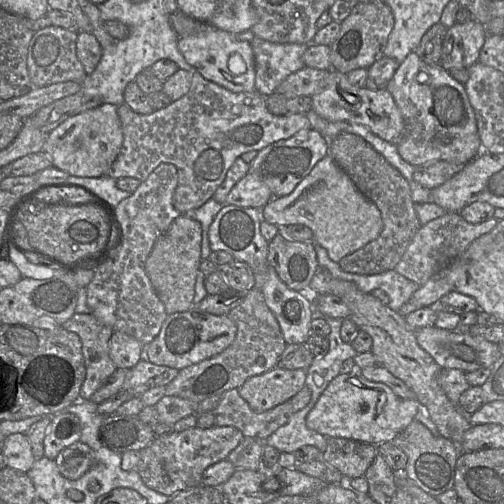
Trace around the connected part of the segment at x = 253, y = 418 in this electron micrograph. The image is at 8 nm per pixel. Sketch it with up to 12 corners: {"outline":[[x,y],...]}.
{"outline":[[234,388],[222,395],[215,425],[265,441],[304,408],[311,391],[256,412]]}

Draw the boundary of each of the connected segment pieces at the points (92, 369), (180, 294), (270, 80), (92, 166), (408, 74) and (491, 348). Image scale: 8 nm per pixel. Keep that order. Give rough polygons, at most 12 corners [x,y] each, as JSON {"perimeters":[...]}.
{"perimeters":[[[91,312],[62,326],[80,337],[86,369],[80,398],[90,400],[117,369],[114,330]],[[177,217],[145,271],[166,313],[193,308],[202,227]],[[254,36],[255,90],[270,96],[305,67],[308,45]],[[118,107],[62,122],[42,151],[70,176],[107,175],[121,150]],[[416,51],[386,88],[414,167],[482,152],[465,87]],[[458,328],[415,331],[442,368],[490,369],[497,344]]]}

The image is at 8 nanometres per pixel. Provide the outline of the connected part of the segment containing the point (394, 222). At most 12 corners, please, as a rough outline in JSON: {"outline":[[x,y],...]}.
{"outline":[[359,135],[329,155],[381,213],[377,238],[338,262],[394,269],[422,226],[408,181]]}

